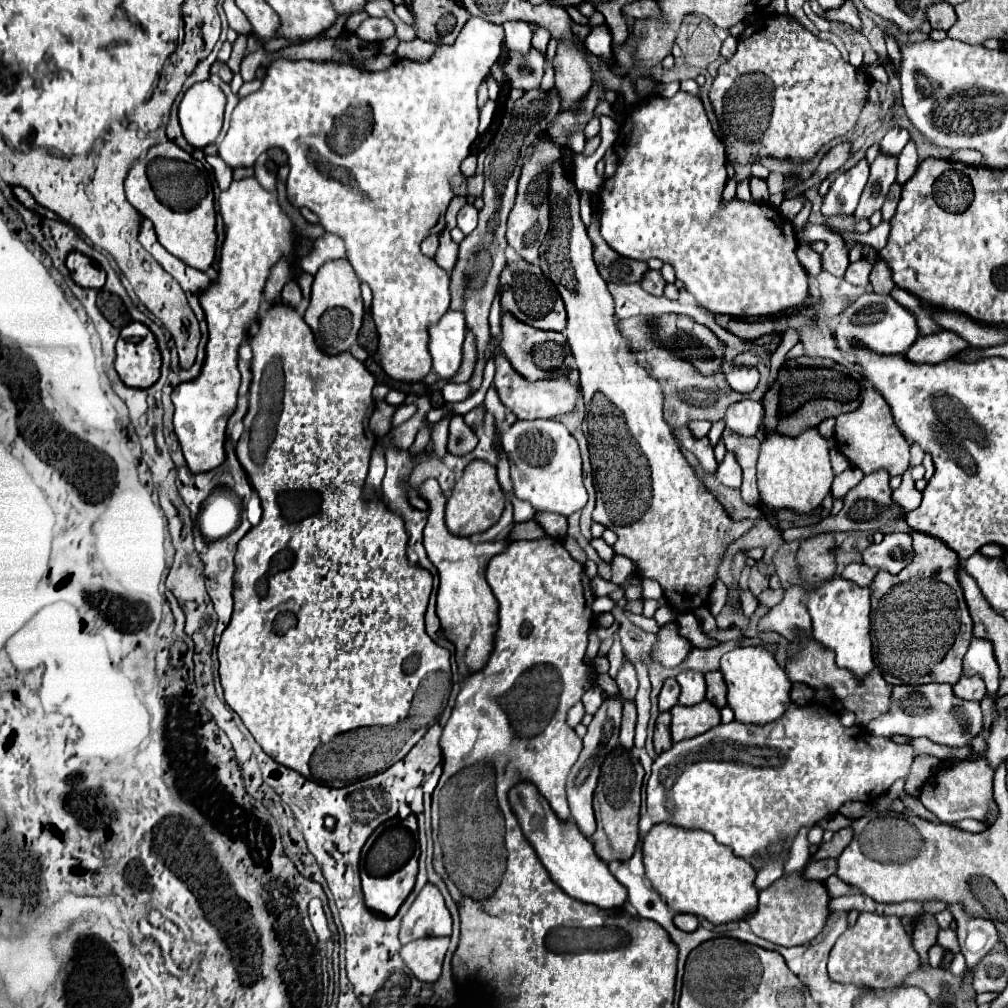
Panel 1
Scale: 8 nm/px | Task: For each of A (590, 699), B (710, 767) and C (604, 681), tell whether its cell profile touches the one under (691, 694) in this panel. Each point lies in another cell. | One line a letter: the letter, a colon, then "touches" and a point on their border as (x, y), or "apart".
A: apart
B: apart
C: apart

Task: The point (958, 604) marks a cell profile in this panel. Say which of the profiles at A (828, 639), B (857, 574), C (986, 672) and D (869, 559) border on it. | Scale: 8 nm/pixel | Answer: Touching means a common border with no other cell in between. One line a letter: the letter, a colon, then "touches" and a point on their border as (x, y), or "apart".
A: touches (870, 628)
B: touches (873, 578)
C: touches (968, 647)
D: touches (906, 563)

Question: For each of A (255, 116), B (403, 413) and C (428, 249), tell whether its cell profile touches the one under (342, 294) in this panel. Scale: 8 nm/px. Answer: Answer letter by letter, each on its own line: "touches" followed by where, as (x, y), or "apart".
A: touches (353, 269)
B: apart
C: apart

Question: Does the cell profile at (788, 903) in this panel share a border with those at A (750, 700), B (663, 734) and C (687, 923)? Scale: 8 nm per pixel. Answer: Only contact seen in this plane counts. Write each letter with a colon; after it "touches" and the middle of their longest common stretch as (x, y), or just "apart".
A: apart
B: apart
C: apart

